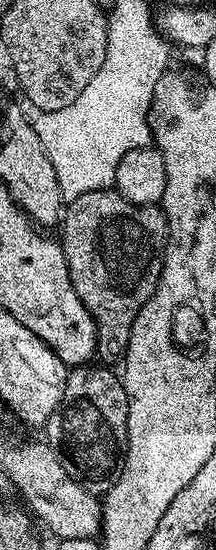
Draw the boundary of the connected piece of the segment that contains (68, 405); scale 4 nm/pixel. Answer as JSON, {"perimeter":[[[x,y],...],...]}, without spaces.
{"perimeter":[[[73,367],[69,369],[69,378],[63,391],[63,399],[59,407],[49,417],[49,424],[44,426],[44,440],[59,455],[59,463],[63,463],[63,471],[75,479],[87,491],[98,495],[109,492],[109,488],[119,479],[125,462],[125,449],[129,445],[127,439],[127,411],[129,397],[125,394],[125,383],[120,376],[112,373],[112,368],[93,369],[94,367]]]}

